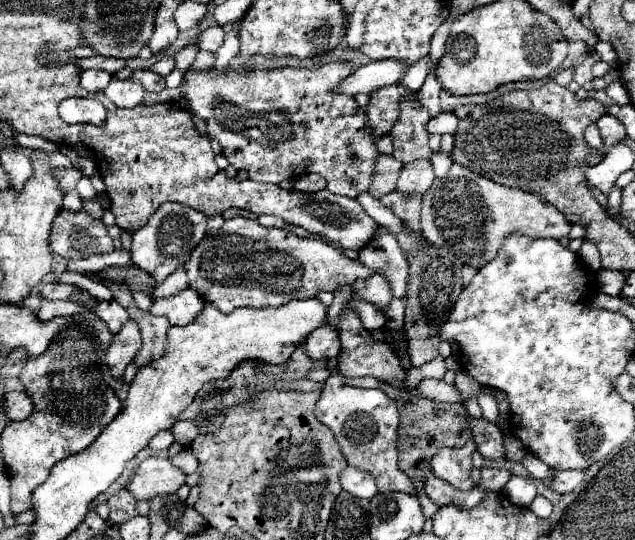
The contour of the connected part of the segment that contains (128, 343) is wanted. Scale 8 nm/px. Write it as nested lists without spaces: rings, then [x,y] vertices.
[[[128,320],[122,330],[114,336],[112,344],[108,346],[104,358],[106,358],[106,364],[110,368],[110,374],[114,378],[122,378],[126,366],[136,358],[138,350],[142,346],[142,338],[140,338],[140,330],[138,330],[138,324]]]

